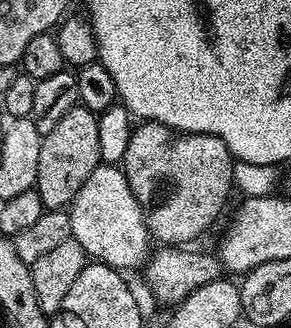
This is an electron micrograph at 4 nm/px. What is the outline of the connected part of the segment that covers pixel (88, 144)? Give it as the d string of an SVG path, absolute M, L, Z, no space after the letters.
M83 106L66 110L66 114L62 114L62 119L58 122L58 126L54 126L54 130L43 133L40 149L38 150L38 178L36 179L34 190L42 198L45 209L67 209L71 205L72 199L76 197L78 190L82 188L82 182L86 182L86 178L90 178L90 174L94 174L94 170L100 163L102 161L98 150L97 113Z

